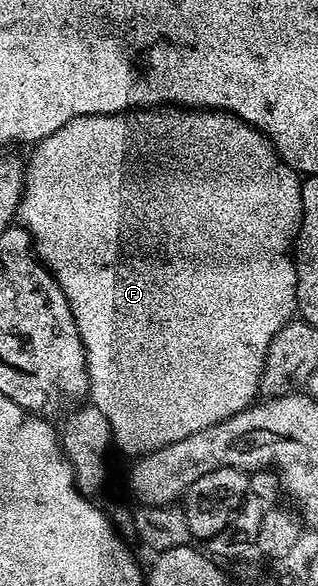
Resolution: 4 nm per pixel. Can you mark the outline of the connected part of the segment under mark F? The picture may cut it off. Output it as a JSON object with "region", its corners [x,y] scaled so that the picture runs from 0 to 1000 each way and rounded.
{"region":[[[421,186],[365,196],[264,196],[211,206],[192,220],[173,220],[148,234],[135,234],[101,253],[91,268],[75,273],[79,312],[69,316],[66,343],[53,353],[50,372],[63,386],[88,394],[104,406],[104,422],[116,442],[138,451],[157,469],[167,469],[186,493],[198,497],[223,534],[233,538],[236,555],[245,558],[248,575],[258,578],[261,596],[270,606],[270,633],[280,638],[277,679],[289,693],[336,712],[346,732],[355,739],[365,761],[409,770],[418,780],[465,776],[472,770],[497,770],[550,753],[575,753],[575,746],[601,746],[601,739],[626,739],[739,705],[786,693],[811,679],[811,660],[827,637],[830,611],[840,609],[843,590],[852,578],[877,561],[903,555],[925,543],[934,531],[934,452],[915,430],[928,422],[928,410],[947,392],[947,314],[937,294],[884,271],[868,251],[821,229],[808,218],[783,210],[767,210],[745,196],[726,196],[714,189],[673,189],[667,186],[531,186],[522,196],[503,196],[494,186]]]}

